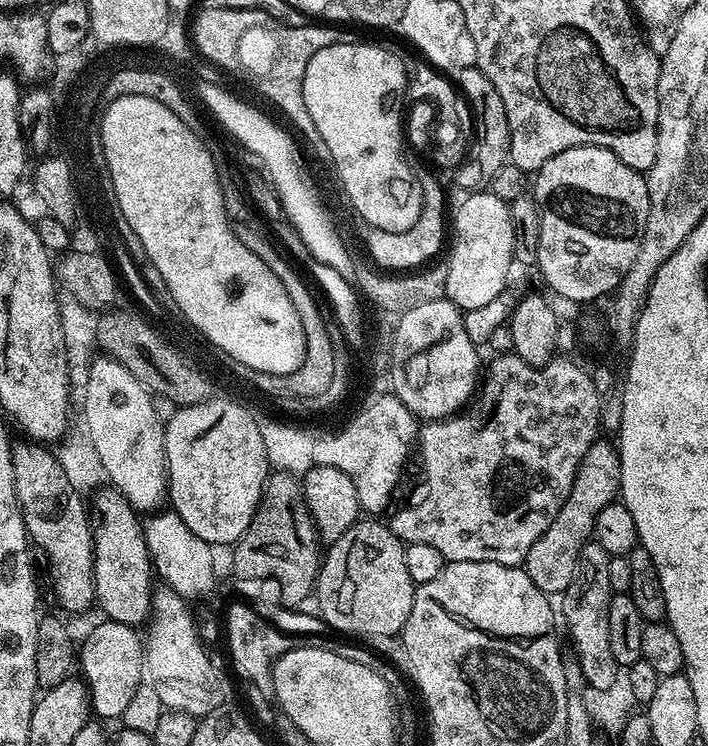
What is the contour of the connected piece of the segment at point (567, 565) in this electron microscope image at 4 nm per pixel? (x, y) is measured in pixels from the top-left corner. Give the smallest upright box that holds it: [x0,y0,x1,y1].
[523,442,620,594]

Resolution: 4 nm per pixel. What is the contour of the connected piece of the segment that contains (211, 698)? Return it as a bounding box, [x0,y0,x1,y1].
[144,586,224,718]

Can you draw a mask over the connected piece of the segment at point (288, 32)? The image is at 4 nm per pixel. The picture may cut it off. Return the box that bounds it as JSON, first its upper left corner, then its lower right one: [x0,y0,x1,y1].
[197,8,346,145]

